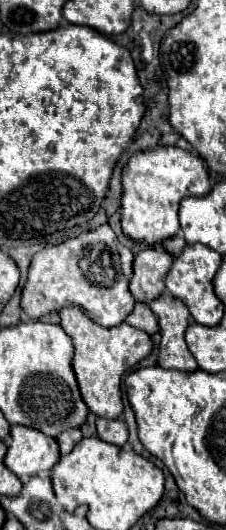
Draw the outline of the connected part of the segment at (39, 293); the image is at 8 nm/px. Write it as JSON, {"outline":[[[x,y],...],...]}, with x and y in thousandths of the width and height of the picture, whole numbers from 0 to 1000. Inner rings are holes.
{"outline":[[[451,423],[398,438],[363,438],[336,449],[212,464],[150,479],[124,506],[124,528],[97,543],[88,577],[150,604],[257,589],[257,581],[336,577],[442,615],[522,615],[584,589],[593,574],[593,562],[566,547],[584,491],[593,479],[513,453],[513,442],[478,423]],[[372,472],[389,479],[389,513],[354,502]]]}

